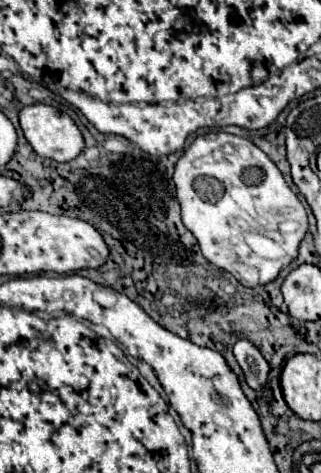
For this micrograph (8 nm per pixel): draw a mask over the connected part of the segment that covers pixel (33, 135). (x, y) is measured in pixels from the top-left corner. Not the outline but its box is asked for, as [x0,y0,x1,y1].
[20,104,84,162]

